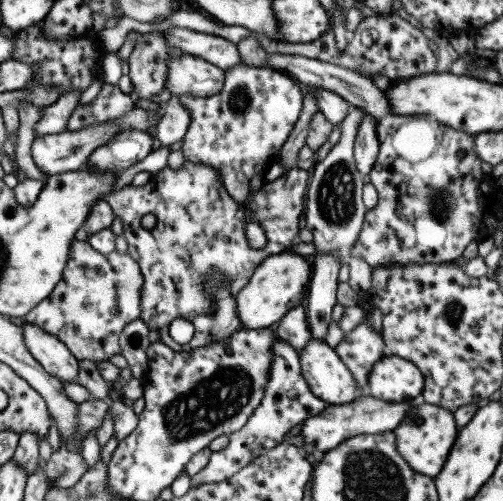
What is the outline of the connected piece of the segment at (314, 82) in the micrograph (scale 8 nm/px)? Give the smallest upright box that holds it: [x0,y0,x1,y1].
[268,55,392,121]

